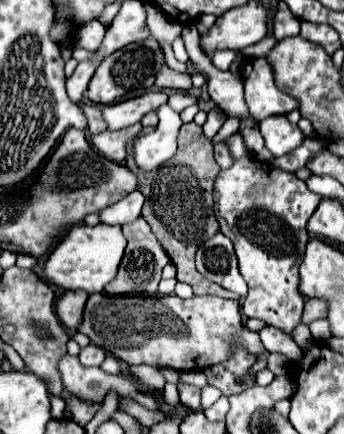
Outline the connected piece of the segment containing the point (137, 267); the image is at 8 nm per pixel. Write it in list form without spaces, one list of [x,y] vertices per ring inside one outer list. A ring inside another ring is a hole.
[[[137,217],[133,223],[123,225],[123,235],[127,237],[125,257],[121,261],[117,277],[105,287],[107,295],[157,295],[157,285],[161,281],[161,271],[169,263],[167,253],[151,233],[147,221]]]

